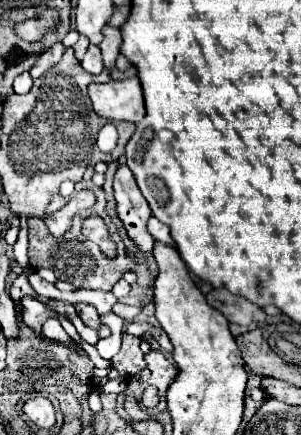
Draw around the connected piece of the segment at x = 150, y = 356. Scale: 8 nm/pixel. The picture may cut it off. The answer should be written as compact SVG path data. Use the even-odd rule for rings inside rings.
M150 350L148 354L144 354L144 360L146 360L146 368L139 372L137 375L130 377L127 380L127 388L124 392L120 393L117 397L118 414L125 416L123 411L123 405L126 396L133 396L137 400L141 399L141 392L148 386L154 386L158 388L158 396L160 396L160 404L158 404L158 410L166 410L164 402L166 402L166 390L168 386L172 384L172 378L178 374L176 366L166 360L166 356L158 350ZM123 401L123 402L122 402Z

